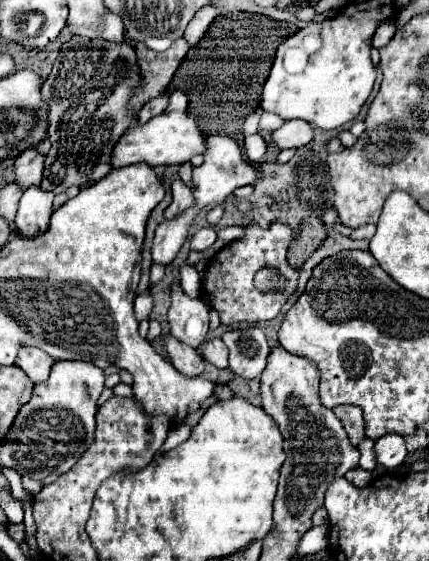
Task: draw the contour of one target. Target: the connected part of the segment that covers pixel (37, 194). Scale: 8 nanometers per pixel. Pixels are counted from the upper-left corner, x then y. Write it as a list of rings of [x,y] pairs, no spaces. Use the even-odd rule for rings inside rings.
[[[30,188],[20,198],[20,208],[16,212],[16,228],[20,236],[32,238],[44,234],[50,226],[52,214],[52,192],[44,192],[40,188]]]

